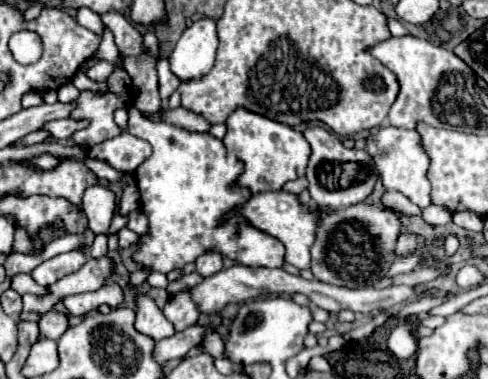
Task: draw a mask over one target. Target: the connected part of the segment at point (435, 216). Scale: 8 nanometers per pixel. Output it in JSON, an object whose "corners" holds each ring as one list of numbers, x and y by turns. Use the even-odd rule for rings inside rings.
{"corners":[[432,204,432,206,424,208,424,220,432,226,444,226,444,224,450,222,450,214,444,208]]}

